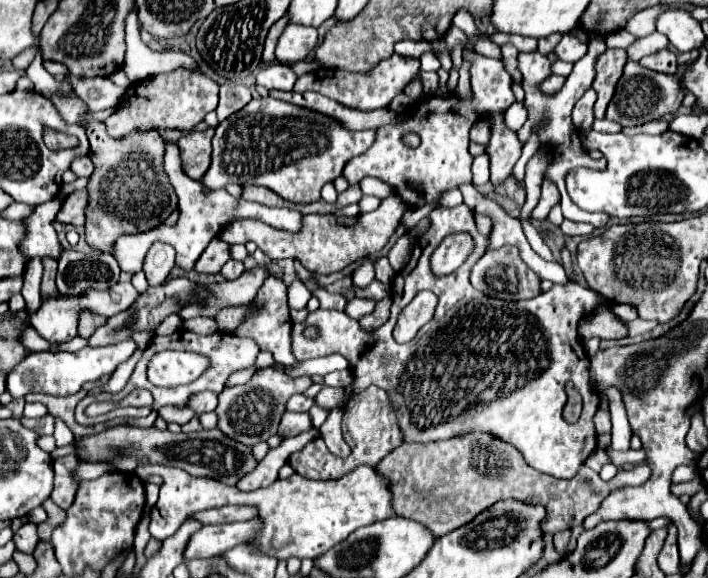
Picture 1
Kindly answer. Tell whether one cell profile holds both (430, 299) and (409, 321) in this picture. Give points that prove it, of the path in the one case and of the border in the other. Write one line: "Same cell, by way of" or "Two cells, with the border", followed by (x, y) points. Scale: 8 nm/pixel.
Same cell, by way of (415, 324)

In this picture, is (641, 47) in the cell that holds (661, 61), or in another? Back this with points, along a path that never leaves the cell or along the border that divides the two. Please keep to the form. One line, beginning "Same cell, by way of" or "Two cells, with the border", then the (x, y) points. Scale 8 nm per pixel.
Two cells, with the border (639, 62), (642, 58), (644, 58), (644, 56), (655, 54), (656, 52), (659, 52), (660, 50), (667, 48)

